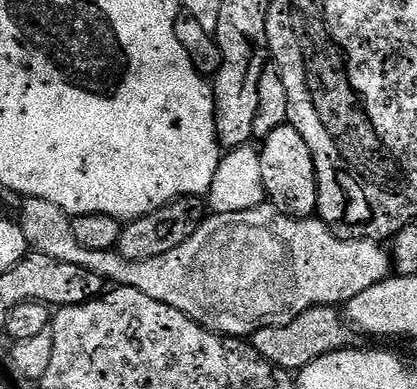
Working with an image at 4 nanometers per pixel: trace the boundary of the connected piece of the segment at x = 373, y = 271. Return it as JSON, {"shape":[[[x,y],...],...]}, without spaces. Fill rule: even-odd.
{"shape":[[[42,197],[25,198],[24,204],[18,212],[18,222],[22,233],[26,233],[29,248],[35,254],[54,257],[54,261],[67,261],[70,265],[82,265],[82,269],[90,269],[90,273],[98,273],[98,277],[102,277],[105,284],[138,289],[138,293],[146,293],[146,297],[154,297],[154,301],[162,301],[162,305],[170,305],[170,309],[178,309],[178,313],[186,313],[186,317],[190,317],[198,325],[202,325],[207,331],[213,331],[216,335],[250,337],[258,329],[290,325],[290,321],[294,321],[294,317],[298,317],[315,307],[336,307],[349,303],[354,297],[358,297],[358,293],[362,293],[362,289],[370,289],[370,285],[378,285],[378,281],[387,279],[390,275],[389,252],[385,248],[383,251],[380,248],[383,246],[377,240],[339,239],[320,218],[295,219],[289,215],[283,215],[278,208],[271,205],[261,205],[246,209],[244,212],[222,213],[221,215],[209,214],[202,221],[202,225],[198,225],[198,229],[194,229],[194,237],[186,237],[186,241],[182,241],[182,245],[178,245],[178,249],[170,249],[170,253],[162,253],[162,257],[150,257],[150,261],[126,261],[126,257],[122,257],[115,249],[95,251],[78,245],[78,239],[74,237],[69,212],[58,209],[58,205],[50,205],[50,201],[46,201]]]}

